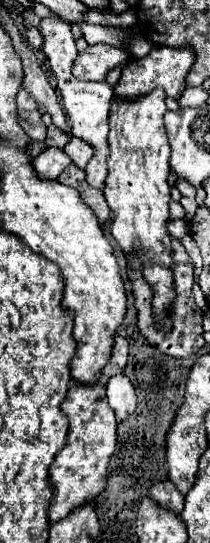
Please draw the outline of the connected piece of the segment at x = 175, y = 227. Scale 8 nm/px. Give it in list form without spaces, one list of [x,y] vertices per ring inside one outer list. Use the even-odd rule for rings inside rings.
[[[167,219],[167,229],[173,237],[181,239],[183,235],[187,235],[187,221],[185,219]]]

